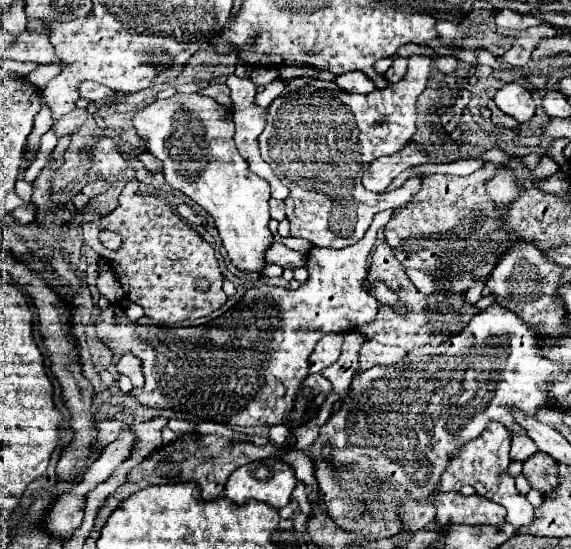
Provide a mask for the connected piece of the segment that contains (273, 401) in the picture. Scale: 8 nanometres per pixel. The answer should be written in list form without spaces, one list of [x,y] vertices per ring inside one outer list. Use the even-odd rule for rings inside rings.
[[[388,210],[376,214],[365,236],[357,244],[340,250],[312,246],[307,253],[306,264],[309,280],[297,290],[269,284],[249,288],[247,292],[251,294],[245,294],[245,300],[257,300],[257,308],[231,308],[231,326],[137,326],[131,324],[123,314],[115,316],[115,310],[123,308],[119,304],[111,304],[97,320],[97,336],[107,342],[113,352],[131,352],[141,360],[143,374],[147,380],[147,384],[143,386],[143,406],[159,410],[171,408],[229,426],[287,424],[289,412],[295,402],[293,398],[297,396],[303,378],[309,374],[309,354],[319,342],[319,338],[327,332],[355,330],[361,324],[371,322],[377,314],[377,300],[373,300],[373,296],[363,290],[363,280],[369,268],[367,256],[371,248],[374,248],[377,232],[387,224],[392,213],[393,211]]]

